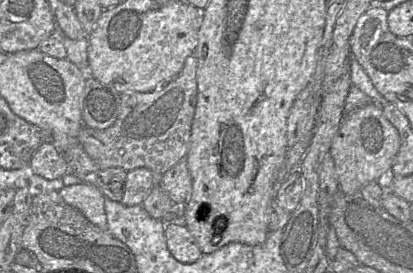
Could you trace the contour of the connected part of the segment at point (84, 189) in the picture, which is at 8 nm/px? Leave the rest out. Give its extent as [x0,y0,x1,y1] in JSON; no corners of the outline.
[58,183,107,230]

